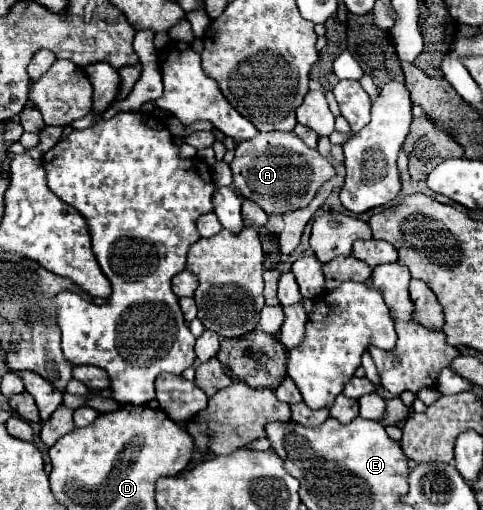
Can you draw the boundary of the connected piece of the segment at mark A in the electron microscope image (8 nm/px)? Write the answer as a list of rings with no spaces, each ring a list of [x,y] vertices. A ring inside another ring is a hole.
[[[293,131],[257,133],[253,139],[237,143],[231,171],[235,191],[243,199],[255,201],[267,215],[283,215],[307,207],[319,187],[335,175],[333,165],[315,149],[309,149]]]

